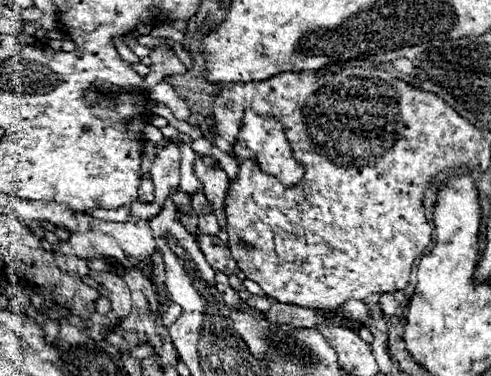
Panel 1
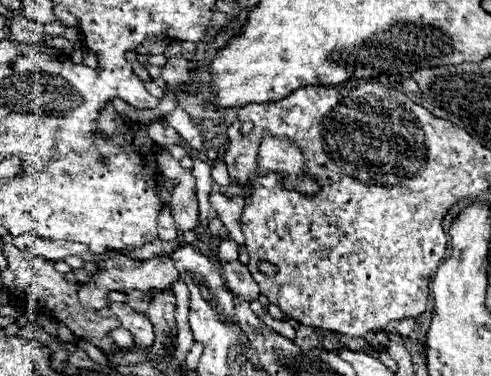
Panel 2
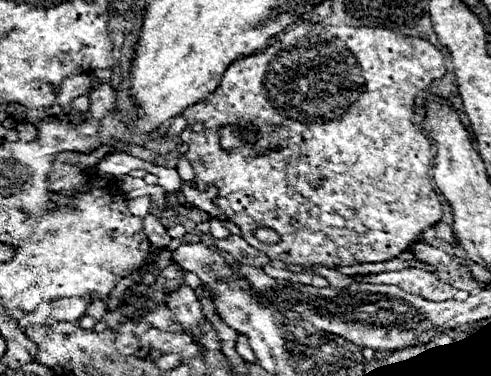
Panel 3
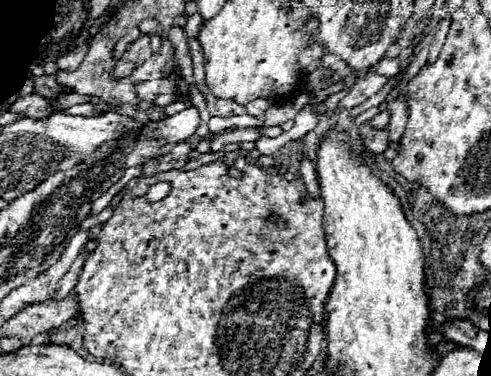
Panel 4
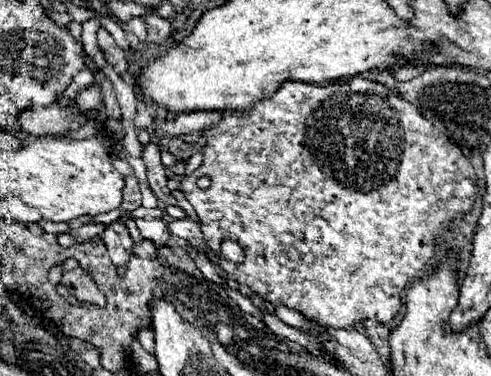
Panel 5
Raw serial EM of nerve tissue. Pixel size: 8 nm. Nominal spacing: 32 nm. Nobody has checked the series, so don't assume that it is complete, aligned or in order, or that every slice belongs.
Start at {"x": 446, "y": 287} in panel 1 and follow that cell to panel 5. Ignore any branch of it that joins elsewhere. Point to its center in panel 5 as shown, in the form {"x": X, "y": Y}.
{"x": 447, "y": 375}

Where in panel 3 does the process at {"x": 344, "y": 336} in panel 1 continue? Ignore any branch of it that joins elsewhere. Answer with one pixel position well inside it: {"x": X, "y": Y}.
{"x": 415, "y": 281}

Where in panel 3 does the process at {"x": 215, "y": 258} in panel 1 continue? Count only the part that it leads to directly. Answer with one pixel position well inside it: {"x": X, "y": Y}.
{"x": 240, "y": 250}

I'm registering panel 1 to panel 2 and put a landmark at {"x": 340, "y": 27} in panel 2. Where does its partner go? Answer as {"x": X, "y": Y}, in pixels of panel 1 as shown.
{"x": 320, "y": 11}

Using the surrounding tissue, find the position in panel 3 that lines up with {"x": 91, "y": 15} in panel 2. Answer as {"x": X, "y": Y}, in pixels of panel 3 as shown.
{"x": 5, "y": 90}

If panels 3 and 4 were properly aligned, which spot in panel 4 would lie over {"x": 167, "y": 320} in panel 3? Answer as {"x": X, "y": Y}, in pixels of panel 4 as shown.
{"x": 148, "y": 71}

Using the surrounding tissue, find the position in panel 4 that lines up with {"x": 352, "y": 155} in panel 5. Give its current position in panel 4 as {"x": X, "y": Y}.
{"x": 249, "y": 326}

